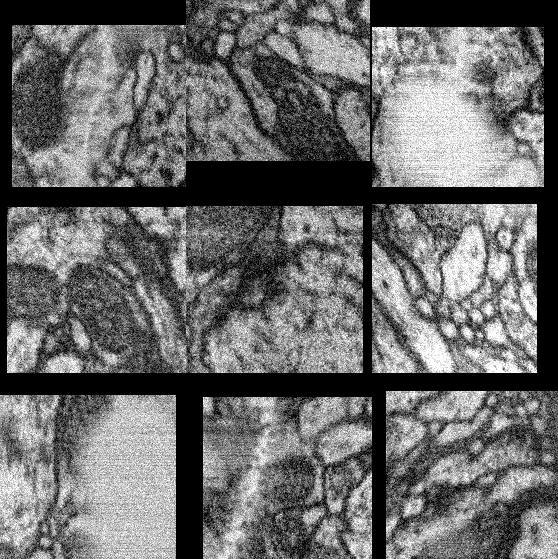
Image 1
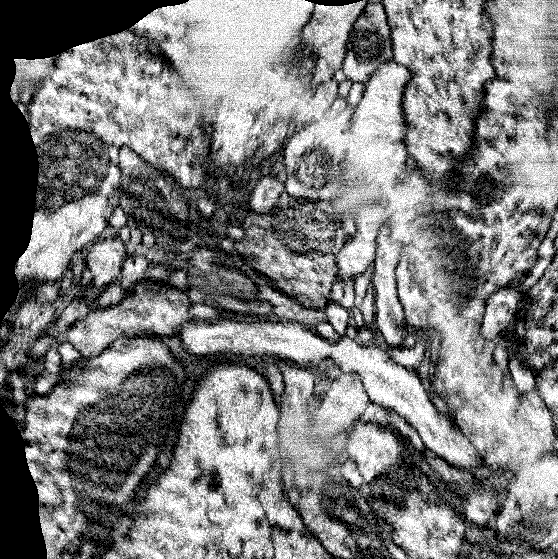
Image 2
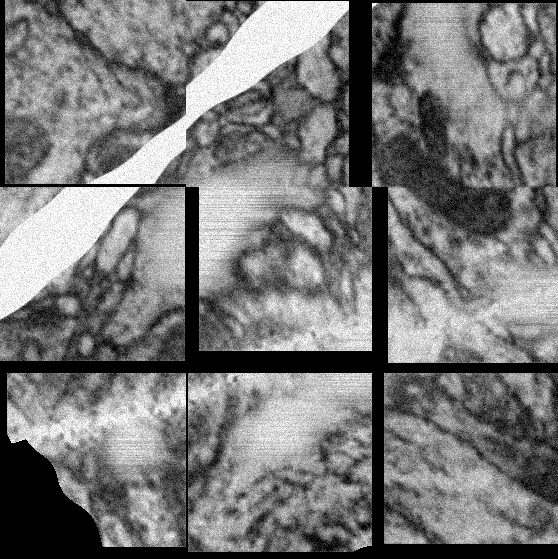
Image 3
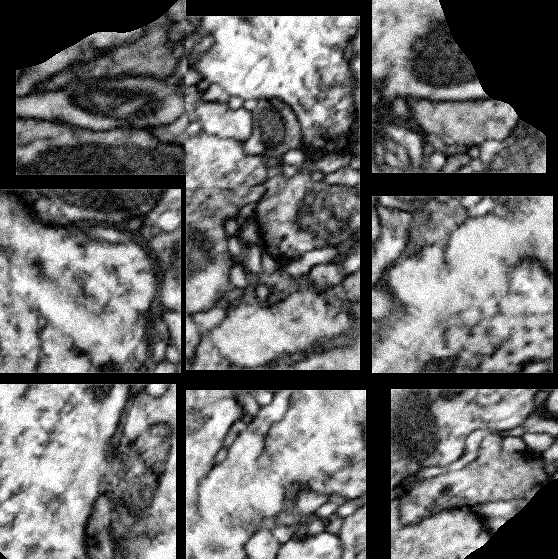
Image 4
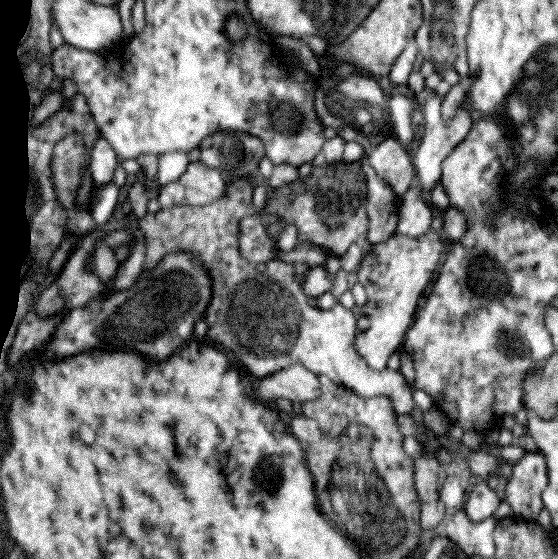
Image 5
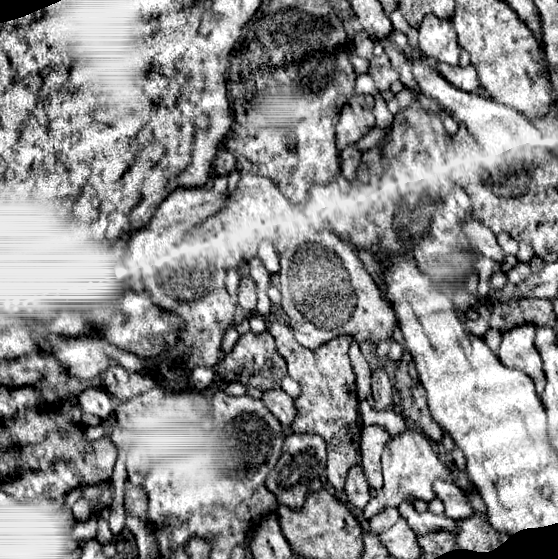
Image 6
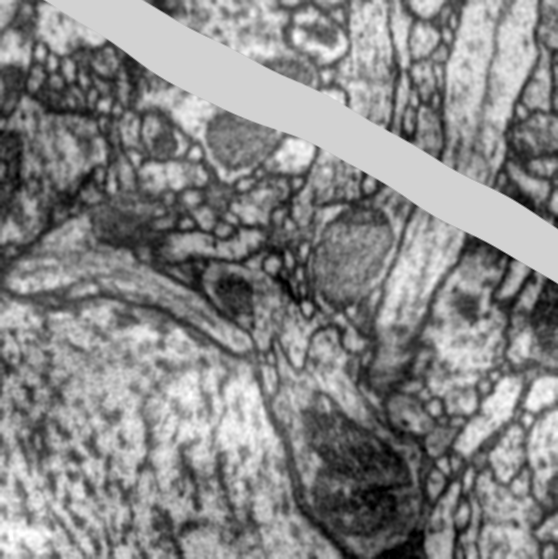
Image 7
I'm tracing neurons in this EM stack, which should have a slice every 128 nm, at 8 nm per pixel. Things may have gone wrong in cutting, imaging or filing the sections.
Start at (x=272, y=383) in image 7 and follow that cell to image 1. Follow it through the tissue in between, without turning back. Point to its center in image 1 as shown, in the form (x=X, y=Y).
(x=285, y=49)

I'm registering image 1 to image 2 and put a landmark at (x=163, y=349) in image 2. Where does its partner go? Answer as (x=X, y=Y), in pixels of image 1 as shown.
(x=515, y=490)

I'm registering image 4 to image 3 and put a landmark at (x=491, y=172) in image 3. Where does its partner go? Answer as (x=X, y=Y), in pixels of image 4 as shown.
(x=461, y=432)

